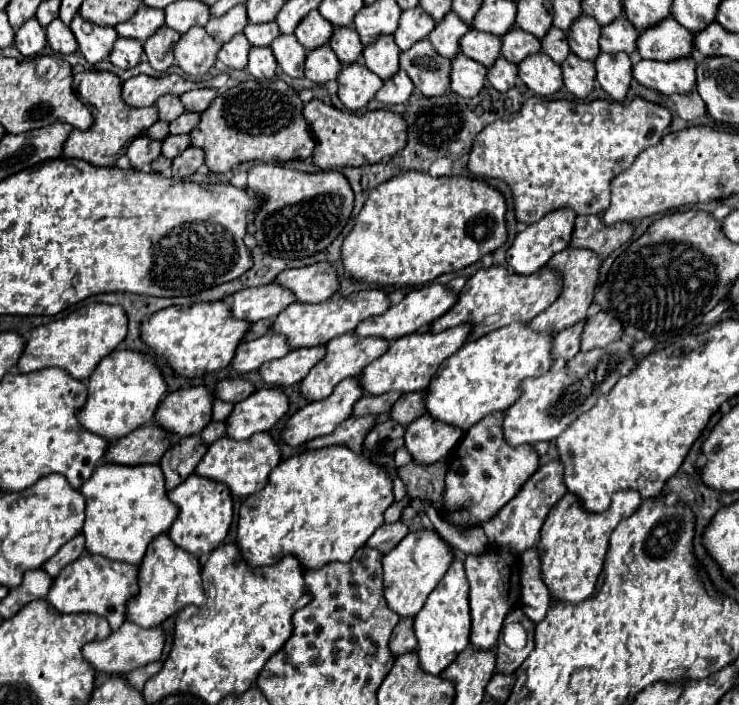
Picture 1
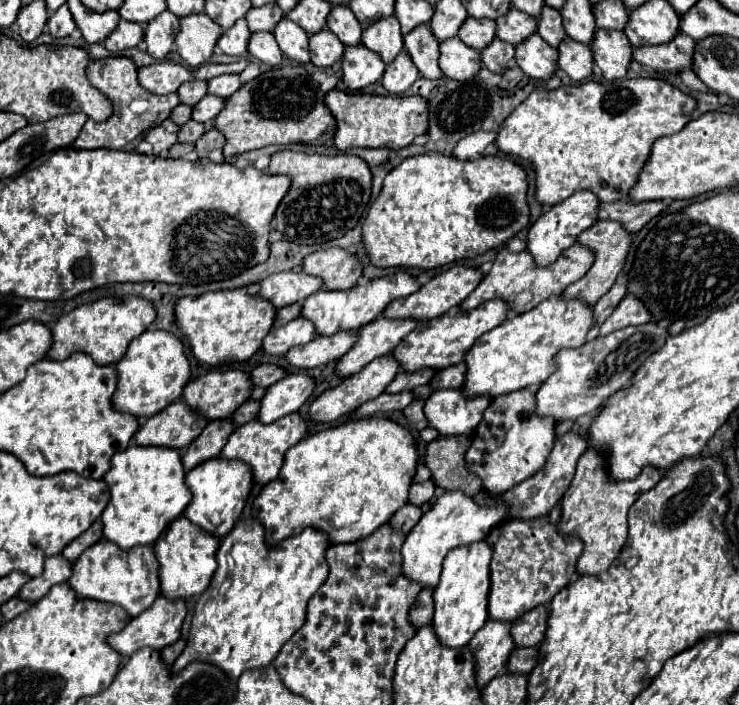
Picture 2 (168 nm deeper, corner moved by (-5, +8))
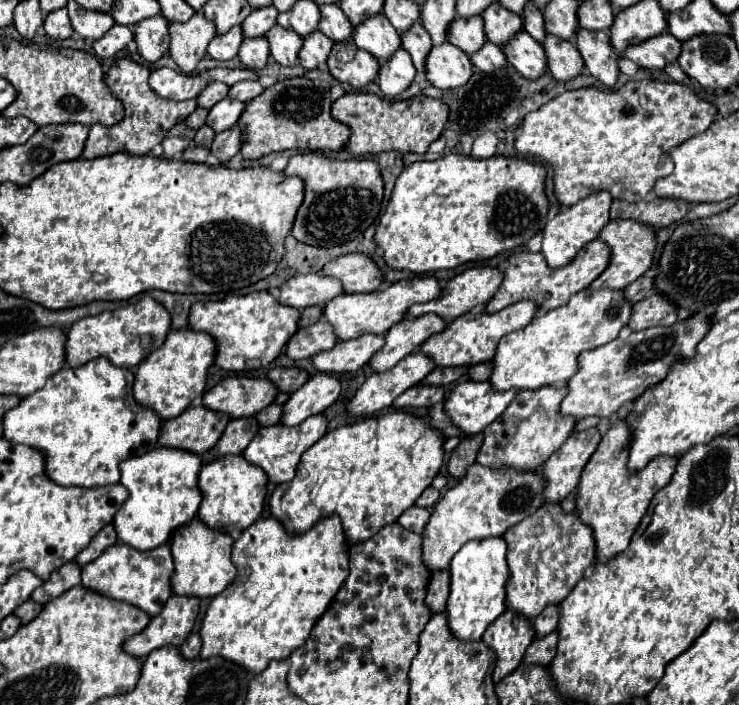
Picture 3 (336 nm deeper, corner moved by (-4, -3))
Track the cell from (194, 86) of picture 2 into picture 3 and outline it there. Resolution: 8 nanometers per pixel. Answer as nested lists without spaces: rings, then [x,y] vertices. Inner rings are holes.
[[[212,81],[202,93],[200,93],[200,97],[196,99],[198,101],[198,105],[200,107],[206,107],[206,109],[210,109],[212,105],[216,105],[222,97],[226,97],[228,95],[228,89],[230,89],[230,85],[226,85],[226,83],[220,83],[220,81]]]

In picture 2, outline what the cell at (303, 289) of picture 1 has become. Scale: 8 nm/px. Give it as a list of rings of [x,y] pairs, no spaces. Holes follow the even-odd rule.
[[[343,248],[313,252],[303,260],[303,272],[323,280],[327,290],[347,290],[361,278],[361,262]]]

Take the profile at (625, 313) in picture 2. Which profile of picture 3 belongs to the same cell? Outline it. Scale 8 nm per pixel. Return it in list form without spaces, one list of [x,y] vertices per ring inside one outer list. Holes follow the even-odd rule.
[[[652,293],[634,305],[634,313],[630,317],[628,327],[640,331],[656,325],[674,325],[676,319],[678,319],[678,307],[674,307],[674,303],[666,303],[662,295]]]

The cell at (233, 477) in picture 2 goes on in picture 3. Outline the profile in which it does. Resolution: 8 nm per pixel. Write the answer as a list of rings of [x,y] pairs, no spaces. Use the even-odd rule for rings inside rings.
[[[222,455],[208,461],[200,471],[200,489],[202,489],[202,505],[198,517],[216,531],[226,531],[230,535],[242,533],[248,525],[252,525],[260,513],[264,511],[268,477],[258,467],[244,459],[244,455]]]

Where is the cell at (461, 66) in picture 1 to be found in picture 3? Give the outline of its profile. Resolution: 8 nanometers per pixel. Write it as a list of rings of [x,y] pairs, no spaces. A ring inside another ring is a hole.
[[[452,43],[434,45],[426,59],[426,79],[438,89],[452,89],[468,83],[472,75],[470,57]]]

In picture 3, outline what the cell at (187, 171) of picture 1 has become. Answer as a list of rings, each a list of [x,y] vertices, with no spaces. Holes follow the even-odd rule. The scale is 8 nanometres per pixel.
[[[232,127],[232,129],[226,129],[222,133],[218,133],[214,137],[214,143],[212,143],[212,149],[210,153],[220,161],[220,163],[226,163],[230,161],[242,147],[242,131],[240,127]]]

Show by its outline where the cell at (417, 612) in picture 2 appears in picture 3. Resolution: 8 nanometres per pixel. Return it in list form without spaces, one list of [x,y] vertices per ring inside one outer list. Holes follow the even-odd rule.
[[[442,571],[442,575],[432,575],[426,595],[426,605],[432,609],[432,613],[440,613],[442,607],[446,607],[448,589],[450,589],[450,571]]]

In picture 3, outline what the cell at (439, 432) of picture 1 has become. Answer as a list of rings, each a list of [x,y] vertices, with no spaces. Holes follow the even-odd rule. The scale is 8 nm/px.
[[[462,381],[448,395],[444,407],[458,429],[466,435],[476,435],[498,419],[516,395],[518,391],[490,391],[486,381]]]

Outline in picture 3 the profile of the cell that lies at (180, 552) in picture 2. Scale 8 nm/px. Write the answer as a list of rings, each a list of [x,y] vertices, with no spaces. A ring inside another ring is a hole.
[[[194,517],[188,525],[182,525],[174,531],[170,539],[172,557],[176,573],[172,575],[172,591],[176,595],[196,595],[196,597],[214,597],[224,587],[234,581],[234,563],[232,563],[232,543],[234,539],[222,531],[214,531],[200,523]]]

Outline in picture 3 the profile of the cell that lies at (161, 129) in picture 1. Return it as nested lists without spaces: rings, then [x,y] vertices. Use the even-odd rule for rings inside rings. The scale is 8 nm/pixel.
[[[198,107],[198,109],[186,119],[186,123],[188,123],[192,129],[200,129],[200,127],[206,123],[206,115],[208,115],[208,109]]]

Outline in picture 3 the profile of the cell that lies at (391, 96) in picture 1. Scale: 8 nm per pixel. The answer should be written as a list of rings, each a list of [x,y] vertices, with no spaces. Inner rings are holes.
[[[400,47],[394,55],[390,55],[390,59],[386,59],[386,63],[380,65],[378,85],[384,91],[384,95],[396,97],[414,81],[414,75],[416,69],[412,65],[410,55],[406,55],[406,51],[402,51]]]

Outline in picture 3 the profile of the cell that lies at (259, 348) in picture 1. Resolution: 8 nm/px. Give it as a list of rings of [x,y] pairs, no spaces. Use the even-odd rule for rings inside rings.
[[[318,321],[306,329],[300,329],[290,339],[290,343],[286,345],[286,355],[290,359],[308,359],[320,351],[332,349],[334,343],[338,343],[334,327],[330,327],[330,323]]]

